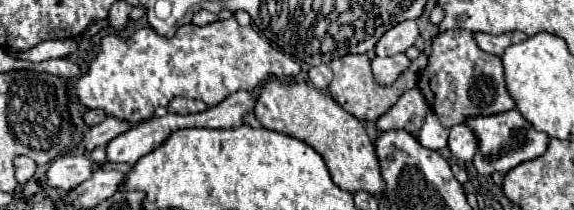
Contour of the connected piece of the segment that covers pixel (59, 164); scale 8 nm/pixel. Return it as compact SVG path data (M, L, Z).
M71 154L71 156L59 156L51 162L49 170L47 170L47 182L53 188L63 188L63 190L71 190L73 186L79 186L81 182L89 180L91 174L97 168L103 168L105 162L101 162L101 166L97 166L89 156L85 154Z

